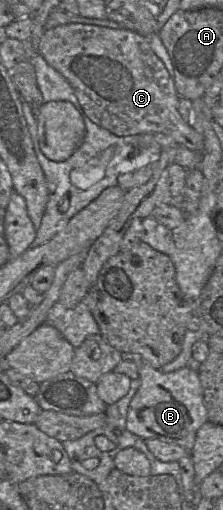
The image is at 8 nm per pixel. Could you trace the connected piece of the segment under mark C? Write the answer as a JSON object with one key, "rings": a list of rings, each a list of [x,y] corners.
{"rings":[[[65,24],[45,29],[39,40],[39,53],[72,86],[85,115],[95,124],[117,136],[162,133],[172,137],[179,146],[201,154],[204,138],[178,111],[180,96],[173,77],[152,50],[149,35],[126,28],[110,28],[93,24]]]}

